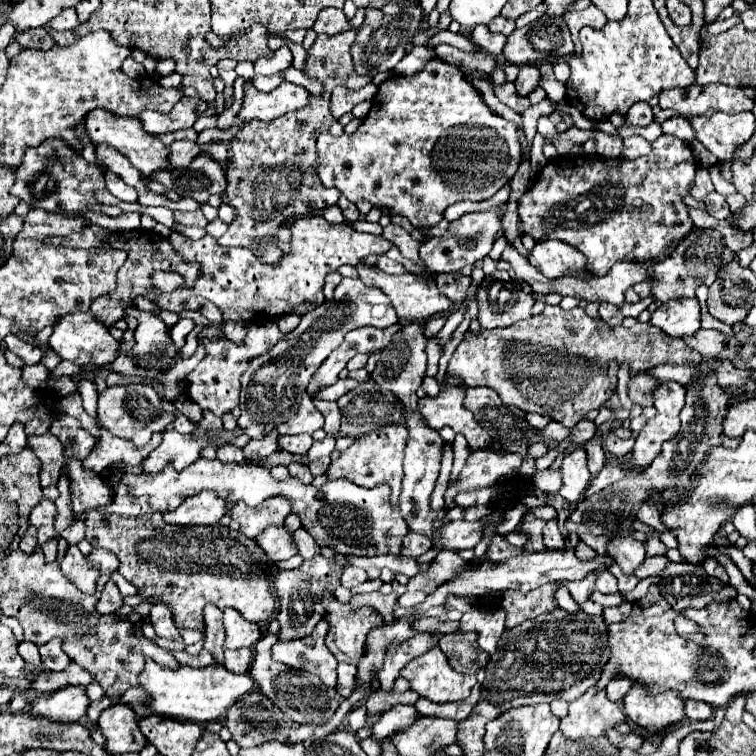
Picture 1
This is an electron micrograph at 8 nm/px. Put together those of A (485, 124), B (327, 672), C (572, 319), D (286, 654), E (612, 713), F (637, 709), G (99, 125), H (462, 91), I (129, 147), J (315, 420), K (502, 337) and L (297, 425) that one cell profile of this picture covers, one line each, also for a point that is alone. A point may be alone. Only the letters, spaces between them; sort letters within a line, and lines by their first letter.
A H
B D
C K
E
F
G I
J L

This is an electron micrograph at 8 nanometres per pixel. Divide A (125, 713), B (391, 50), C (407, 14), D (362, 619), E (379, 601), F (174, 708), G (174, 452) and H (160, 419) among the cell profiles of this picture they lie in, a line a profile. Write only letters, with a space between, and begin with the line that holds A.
A
B C
D
E
F
G
H

